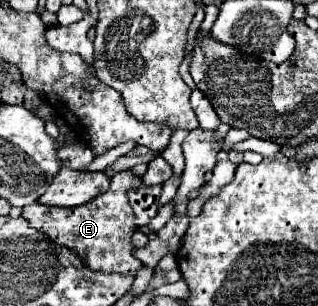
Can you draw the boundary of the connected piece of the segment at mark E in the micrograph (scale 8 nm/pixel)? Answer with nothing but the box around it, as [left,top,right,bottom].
[21,170,143,276]

